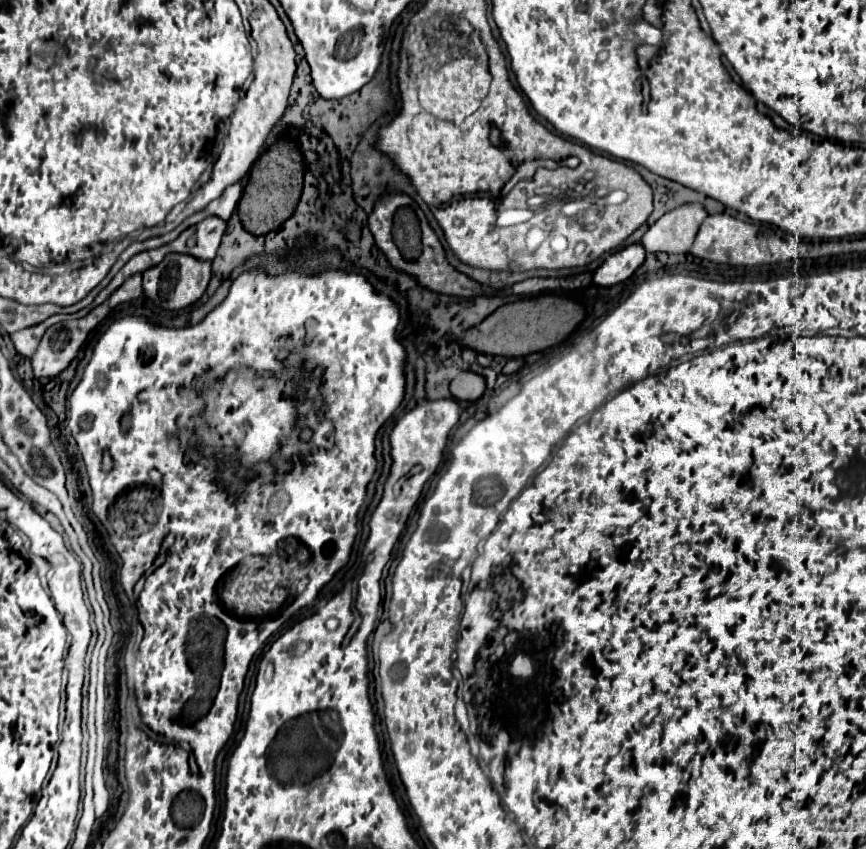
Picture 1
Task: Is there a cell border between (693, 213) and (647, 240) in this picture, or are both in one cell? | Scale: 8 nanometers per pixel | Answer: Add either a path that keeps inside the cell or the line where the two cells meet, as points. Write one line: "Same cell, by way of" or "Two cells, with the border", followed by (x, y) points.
Same cell, by way of (673, 228)

